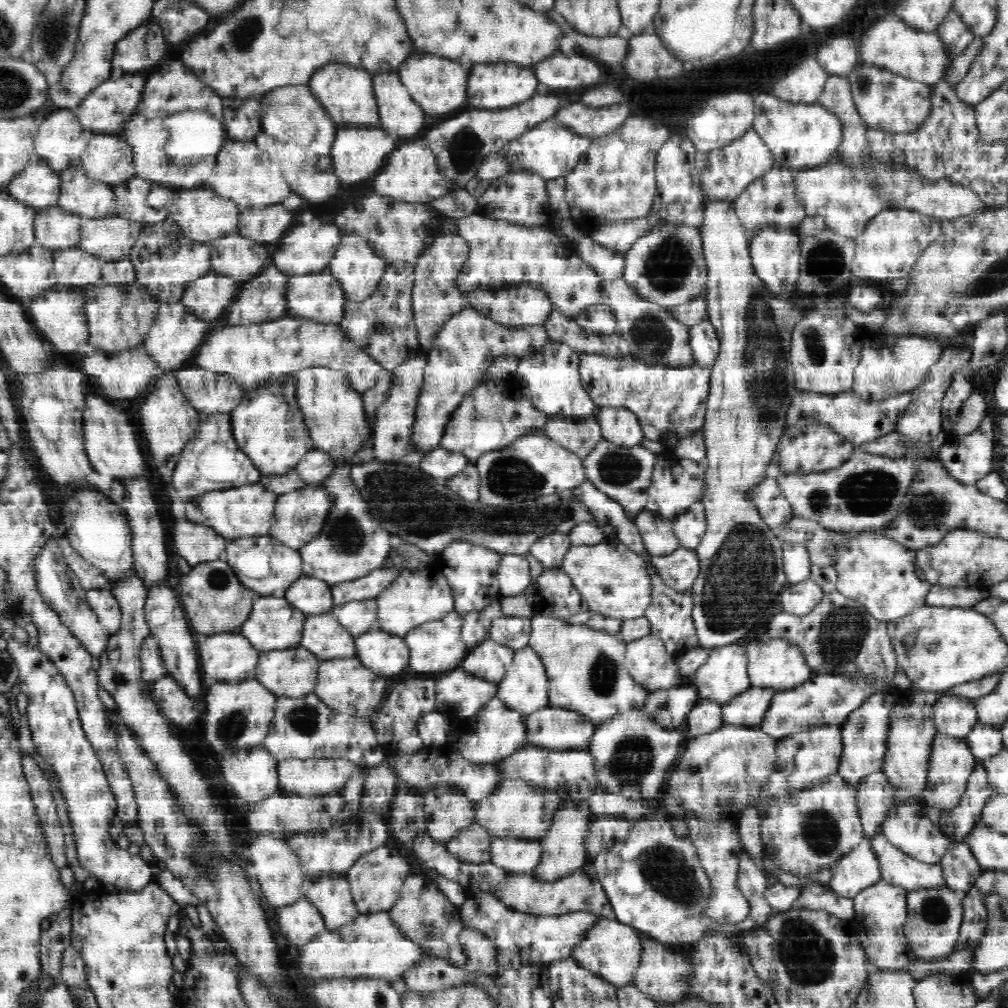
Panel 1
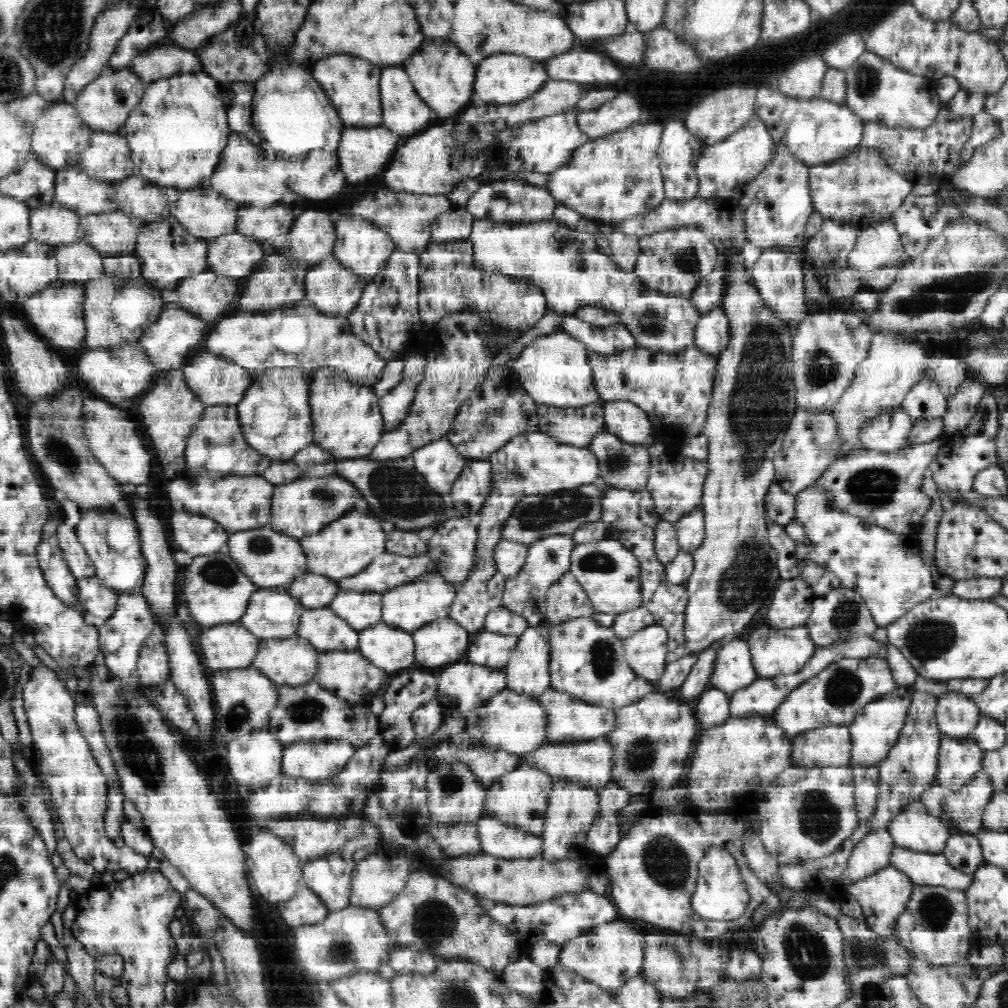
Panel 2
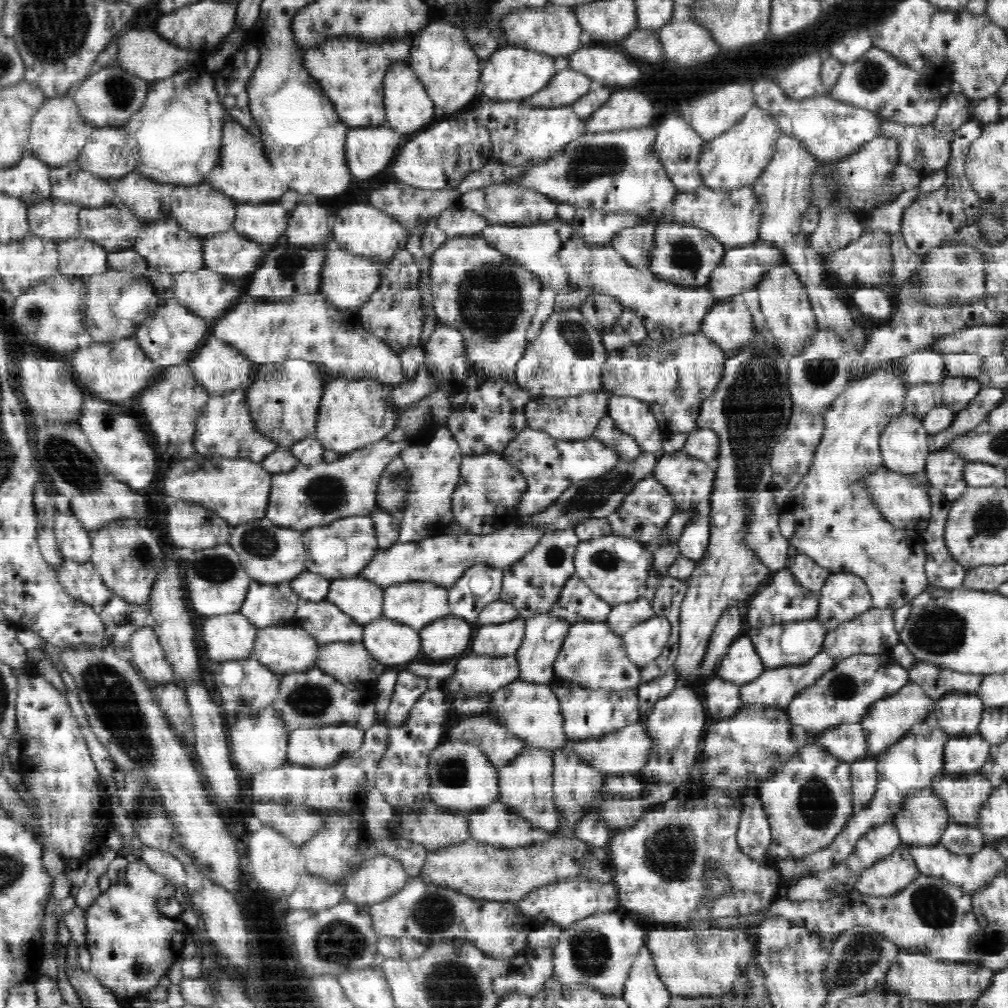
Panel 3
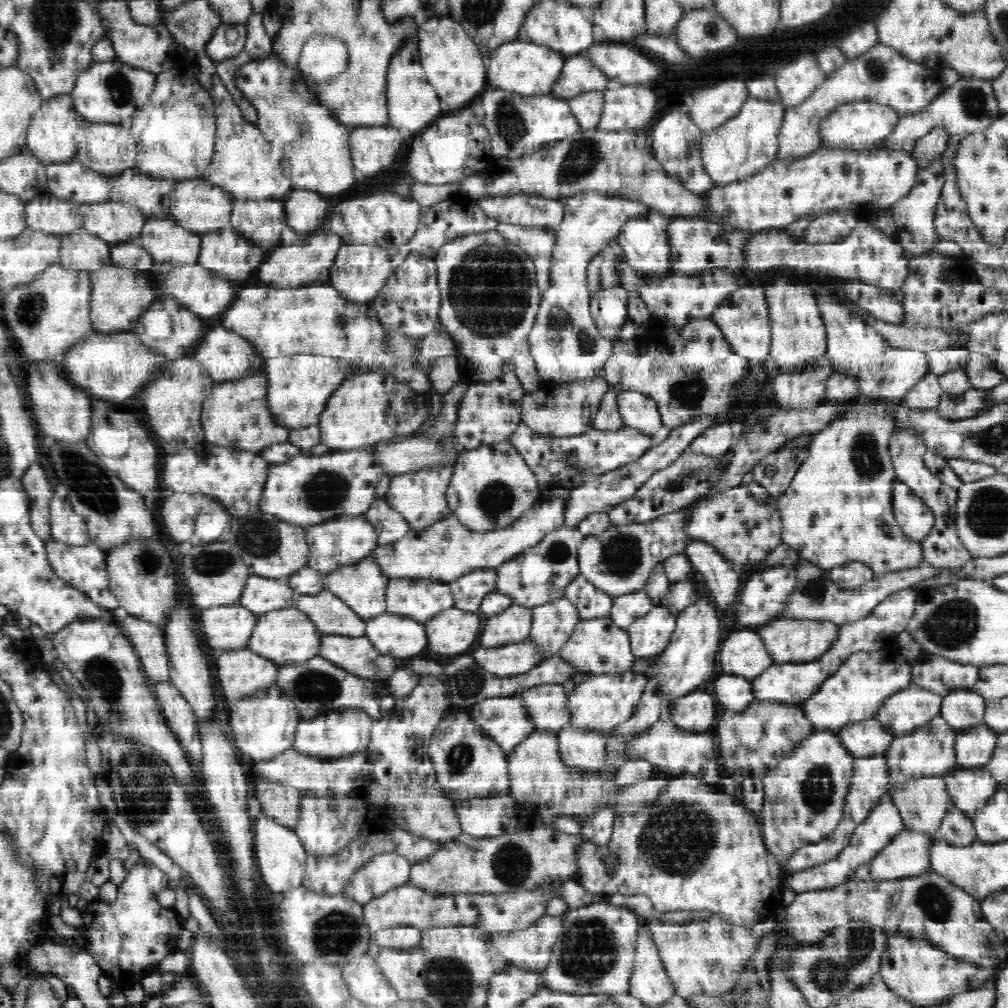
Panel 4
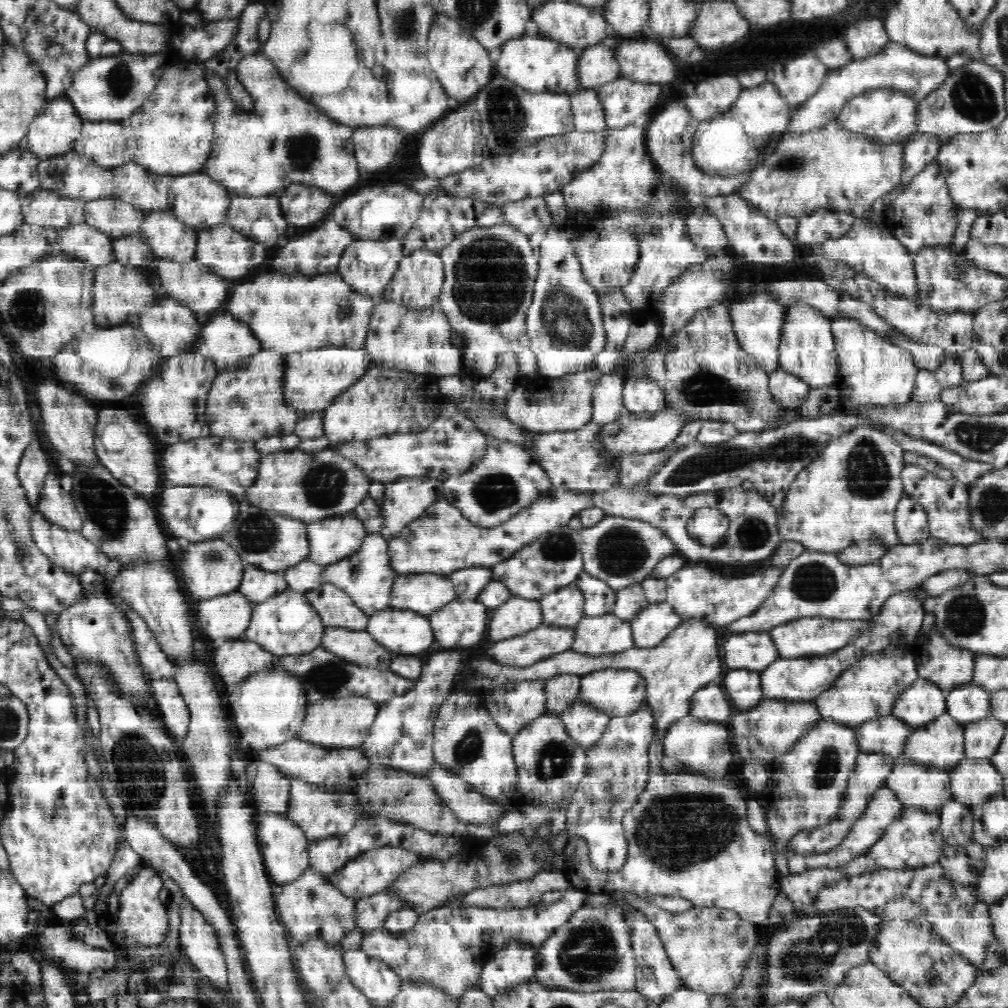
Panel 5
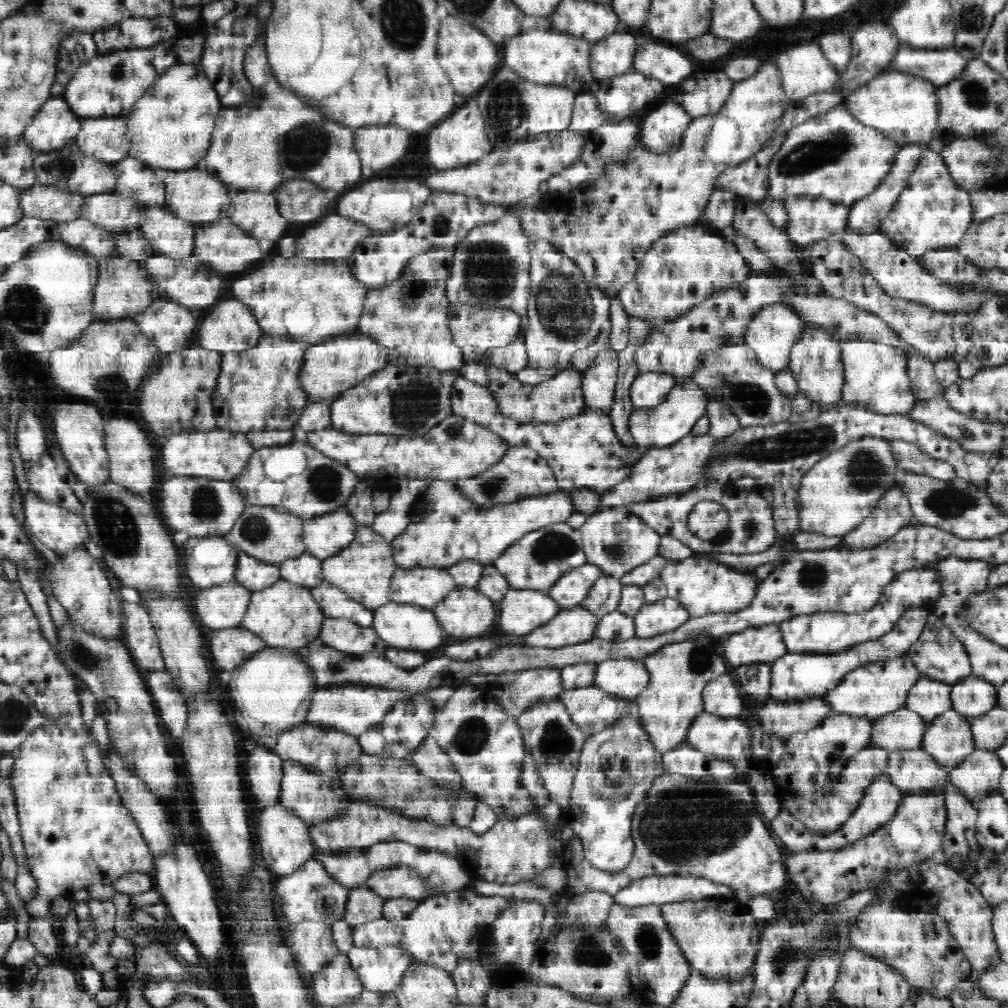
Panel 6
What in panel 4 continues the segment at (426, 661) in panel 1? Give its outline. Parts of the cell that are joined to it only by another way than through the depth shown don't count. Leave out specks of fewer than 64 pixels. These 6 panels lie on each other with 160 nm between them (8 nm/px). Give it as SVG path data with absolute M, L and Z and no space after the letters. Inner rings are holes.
M450 607L434 616L425 623L428 644L432 652L438 654L464 654L468 652L480 634L480 620L478 612L460 610Z

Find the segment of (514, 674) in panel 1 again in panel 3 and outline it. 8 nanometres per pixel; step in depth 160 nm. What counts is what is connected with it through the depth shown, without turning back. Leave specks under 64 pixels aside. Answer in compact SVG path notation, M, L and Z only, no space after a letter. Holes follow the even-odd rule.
M546 612L526 619L525 635L522 644L514 653L517 655L519 680L532 684L546 684L554 677L554 661L562 648L565 636L569 632L571 623L557 615Z

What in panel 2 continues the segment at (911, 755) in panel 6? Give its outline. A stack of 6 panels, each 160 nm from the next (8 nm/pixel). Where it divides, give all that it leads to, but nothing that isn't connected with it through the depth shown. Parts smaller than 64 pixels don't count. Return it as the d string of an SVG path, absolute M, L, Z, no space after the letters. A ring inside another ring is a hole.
M912 800L885 826L894 845L914 851L941 854L949 837L949 826L930 814L921 800Z

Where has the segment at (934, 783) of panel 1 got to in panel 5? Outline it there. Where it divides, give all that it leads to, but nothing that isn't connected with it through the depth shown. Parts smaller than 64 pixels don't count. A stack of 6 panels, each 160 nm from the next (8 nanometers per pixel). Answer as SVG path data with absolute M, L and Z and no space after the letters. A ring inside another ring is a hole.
M991 714L986 719L965 724L966 759L991 760L1002 743L1004 733L1006 725Z

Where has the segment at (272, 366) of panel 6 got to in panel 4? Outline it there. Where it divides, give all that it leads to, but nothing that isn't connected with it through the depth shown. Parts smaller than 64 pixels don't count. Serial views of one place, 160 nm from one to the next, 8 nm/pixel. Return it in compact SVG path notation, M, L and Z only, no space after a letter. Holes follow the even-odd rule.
M263 364L257 376L214 384L201 414L205 442L260 454L270 444L288 441L291 429L277 423L269 410L269 376L266 376L265 370Z

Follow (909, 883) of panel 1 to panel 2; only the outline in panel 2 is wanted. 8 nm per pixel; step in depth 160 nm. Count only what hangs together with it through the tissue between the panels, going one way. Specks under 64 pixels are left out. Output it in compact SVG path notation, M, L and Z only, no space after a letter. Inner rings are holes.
M896 847L889 864L906 874L914 885L928 884L965 891L973 881L973 874L950 866L942 853Z

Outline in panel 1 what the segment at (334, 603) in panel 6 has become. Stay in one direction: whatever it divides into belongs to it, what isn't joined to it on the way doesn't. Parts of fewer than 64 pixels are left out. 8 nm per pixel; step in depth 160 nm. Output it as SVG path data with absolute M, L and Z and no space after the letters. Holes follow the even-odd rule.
M330 613L309 615L302 628L301 646L321 661L330 658L350 658L356 654L356 639Z

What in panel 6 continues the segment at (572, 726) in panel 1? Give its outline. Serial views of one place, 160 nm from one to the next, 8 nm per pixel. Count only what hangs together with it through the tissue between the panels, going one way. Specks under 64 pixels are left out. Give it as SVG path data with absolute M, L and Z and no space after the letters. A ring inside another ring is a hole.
M616 658L597 664L592 685L618 698L635 702L635 697L648 683L649 671L640 659Z

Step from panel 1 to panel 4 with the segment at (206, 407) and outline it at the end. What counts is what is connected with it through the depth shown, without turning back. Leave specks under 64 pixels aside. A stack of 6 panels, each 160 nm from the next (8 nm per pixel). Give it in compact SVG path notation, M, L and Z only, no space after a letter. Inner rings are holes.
M216 326L204 336L194 357L201 363L202 371L210 376L215 384L257 376L264 364L264 359L259 356L254 346L242 338L237 331L228 330L224 326Z

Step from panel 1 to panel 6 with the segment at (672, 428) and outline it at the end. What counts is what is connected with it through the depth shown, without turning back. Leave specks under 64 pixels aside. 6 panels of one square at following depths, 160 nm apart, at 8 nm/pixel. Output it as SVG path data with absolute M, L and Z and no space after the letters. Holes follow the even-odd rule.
M745 343L721 347L722 350L714 349L714 354L710 354L706 362L701 362L702 370L698 370L698 374L677 380L676 384L692 383L701 386L708 394L709 402L719 400L725 404L738 417L742 427L768 426L788 421L792 410L791 400L776 386L776 374L762 367L756 353Z

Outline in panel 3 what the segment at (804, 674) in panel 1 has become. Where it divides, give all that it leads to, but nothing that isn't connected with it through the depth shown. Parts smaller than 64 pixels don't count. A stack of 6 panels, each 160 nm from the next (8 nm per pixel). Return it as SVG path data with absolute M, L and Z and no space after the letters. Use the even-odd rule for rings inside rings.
M814 618L752 628L747 635L753 639L755 649L765 668L774 669L788 665L802 665L808 662L820 652L827 632L825 626L822 626L821 622Z

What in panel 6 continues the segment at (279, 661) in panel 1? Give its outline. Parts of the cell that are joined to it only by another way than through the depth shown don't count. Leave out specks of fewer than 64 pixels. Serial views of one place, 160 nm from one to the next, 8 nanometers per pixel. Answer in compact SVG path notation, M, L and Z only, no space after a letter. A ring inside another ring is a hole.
M281 579L264 590L252 591L241 626L257 634L268 647L294 650L319 639L324 618L324 613L311 595L310 589Z

